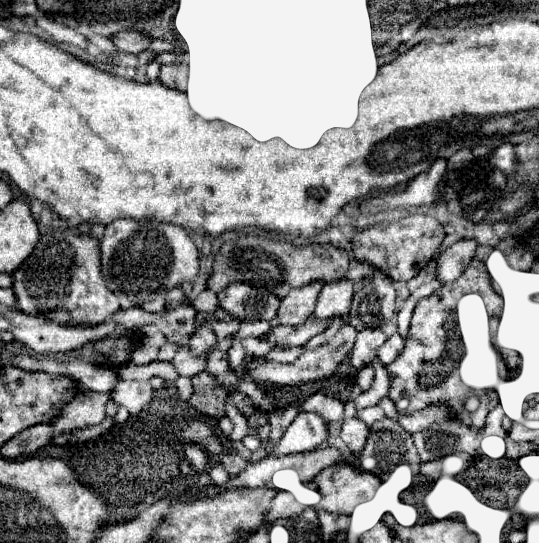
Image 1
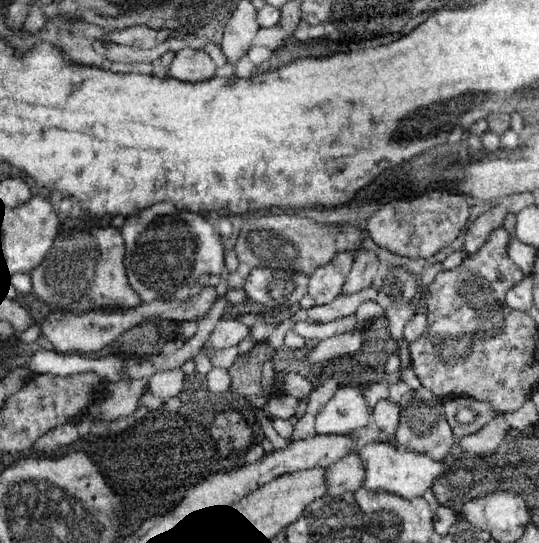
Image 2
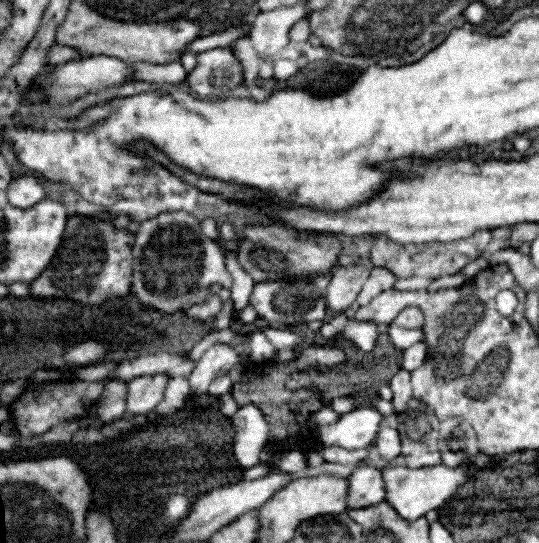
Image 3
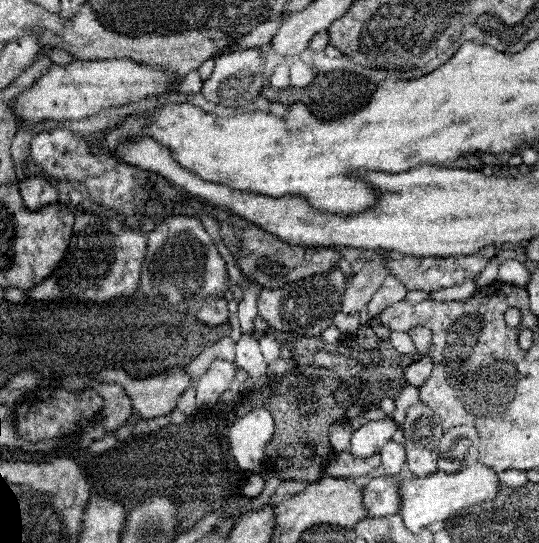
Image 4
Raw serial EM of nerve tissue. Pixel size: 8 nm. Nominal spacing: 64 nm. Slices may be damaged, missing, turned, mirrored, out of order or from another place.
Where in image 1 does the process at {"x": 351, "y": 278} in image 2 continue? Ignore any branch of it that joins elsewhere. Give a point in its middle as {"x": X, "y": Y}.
{"x": 334, "y": 302}

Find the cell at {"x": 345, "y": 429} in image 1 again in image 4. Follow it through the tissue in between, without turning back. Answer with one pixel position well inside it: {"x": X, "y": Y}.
{"x": 393, "y": 456}

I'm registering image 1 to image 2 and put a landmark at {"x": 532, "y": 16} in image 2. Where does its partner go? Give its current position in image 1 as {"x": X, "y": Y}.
{"x": 524, "y": 47}

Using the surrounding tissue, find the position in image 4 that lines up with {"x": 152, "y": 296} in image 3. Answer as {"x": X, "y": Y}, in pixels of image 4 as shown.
{"x": 159, "y": 305}

